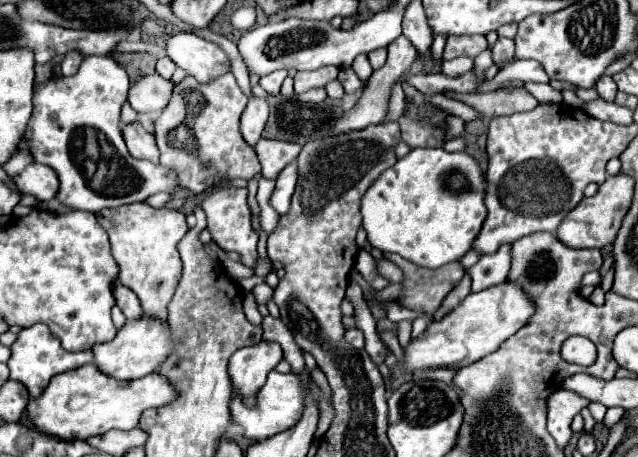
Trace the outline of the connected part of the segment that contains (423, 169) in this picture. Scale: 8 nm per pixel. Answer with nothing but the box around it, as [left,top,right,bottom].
[361,148,487,268]

